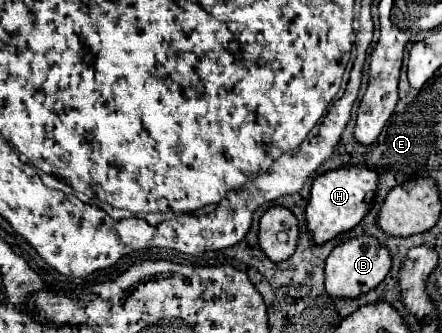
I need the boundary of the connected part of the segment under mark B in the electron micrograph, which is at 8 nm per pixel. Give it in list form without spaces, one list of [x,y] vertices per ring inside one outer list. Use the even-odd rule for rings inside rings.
[[[359,235],[353,239],[347,239],[339,243],[331,255],[327,257],[327,269],[325,269],[325,289],[327,293],[337,299],[337,297],[347,297],[355,299],[371,289],[375,289],[385,275],[391,269],[391,253],[385,245],[381,245],[375,237],[369,235]]]

